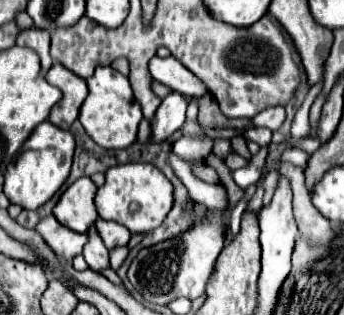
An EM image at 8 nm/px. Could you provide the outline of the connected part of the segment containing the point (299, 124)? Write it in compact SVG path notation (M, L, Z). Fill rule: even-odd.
M323 82L317 83L310 88L301 107L298 109L291 127L291 136L295 139L309 135L311 128L309 125L309 111L313 101L323 88Z

